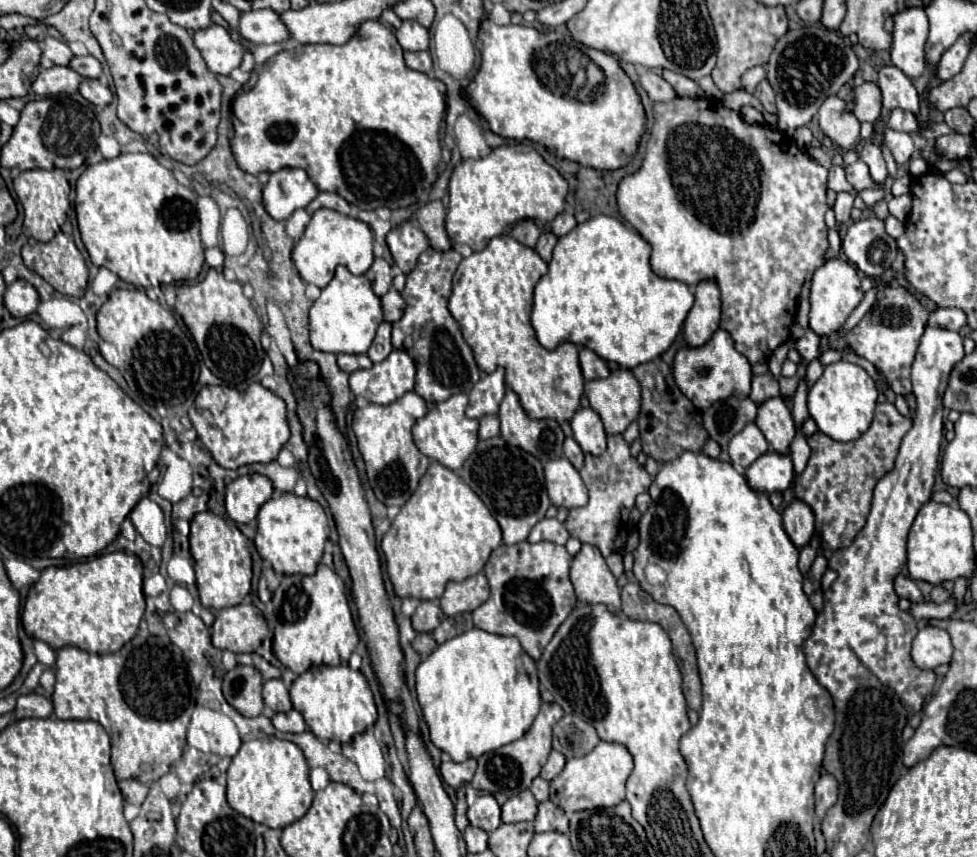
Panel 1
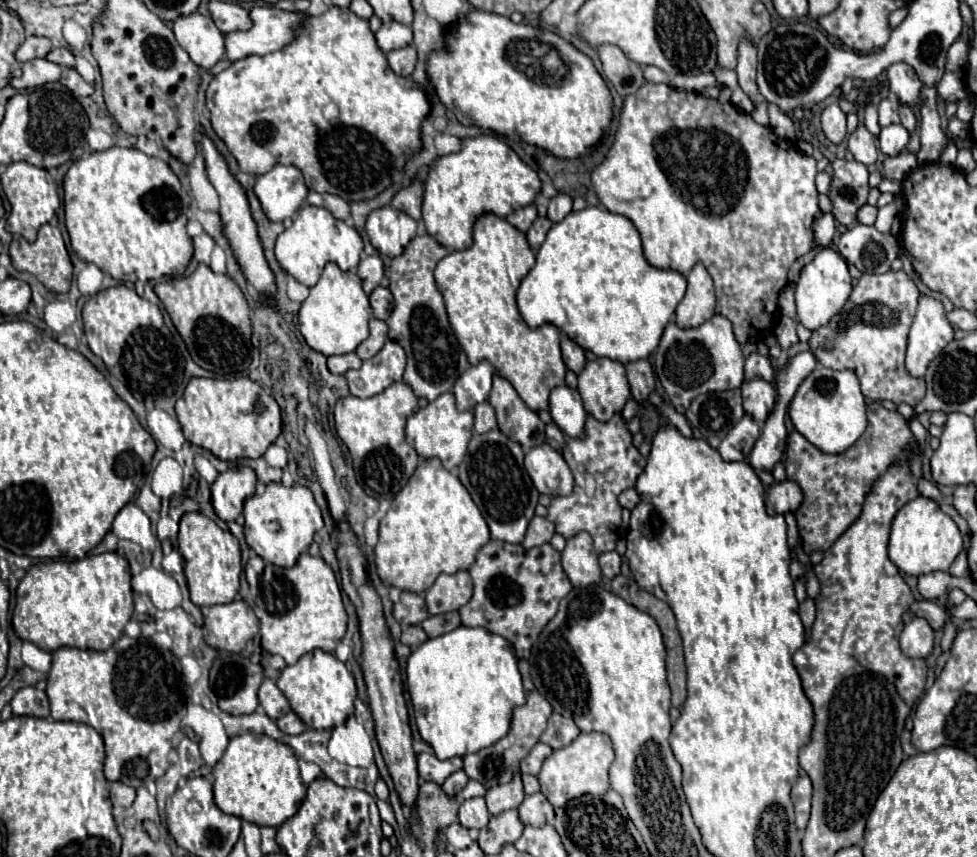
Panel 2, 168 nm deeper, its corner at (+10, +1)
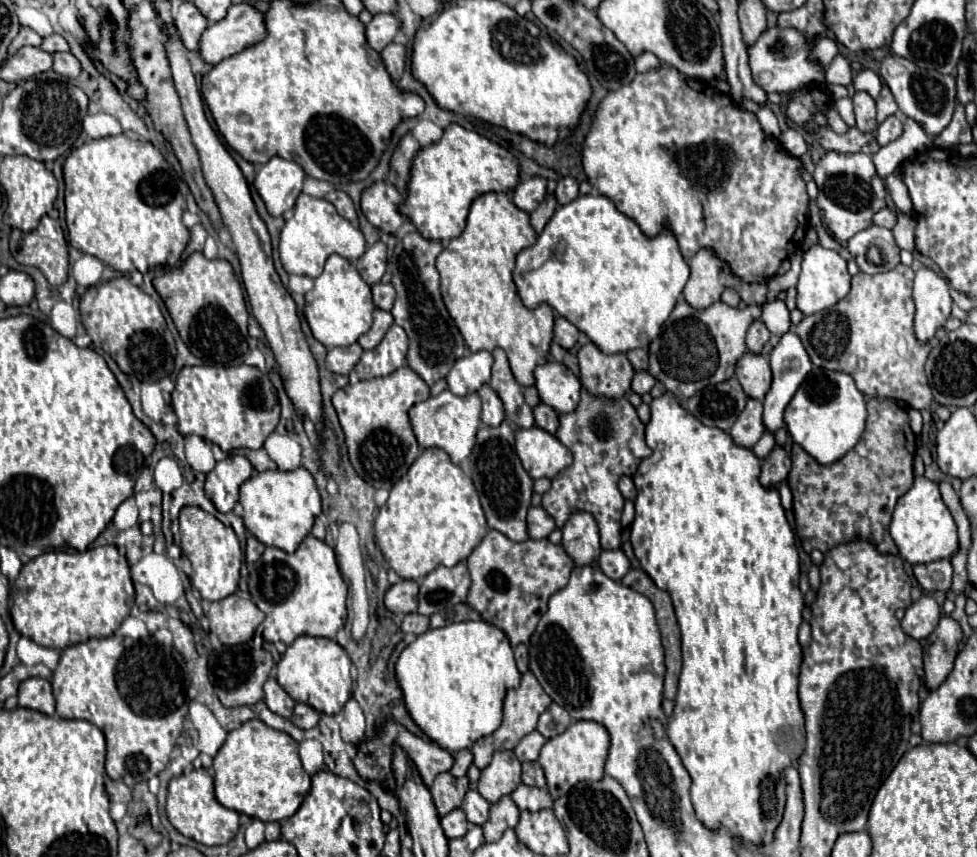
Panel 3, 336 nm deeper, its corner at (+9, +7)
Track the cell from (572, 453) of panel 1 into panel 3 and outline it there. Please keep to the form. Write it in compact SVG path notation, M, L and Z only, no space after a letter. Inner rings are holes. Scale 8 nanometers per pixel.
M539 404L533 408L533 414L535 414L535 424L543 430L547 430L549 434L555 434L557 428L559 428L559 416L553 408L549 408L547 404Z

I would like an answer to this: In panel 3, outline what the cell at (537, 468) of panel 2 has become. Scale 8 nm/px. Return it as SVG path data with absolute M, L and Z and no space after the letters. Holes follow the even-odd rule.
M533 426L515 432L515 448L523 468L533 480L553 478L561 468L573 464L573 454L549 432Z

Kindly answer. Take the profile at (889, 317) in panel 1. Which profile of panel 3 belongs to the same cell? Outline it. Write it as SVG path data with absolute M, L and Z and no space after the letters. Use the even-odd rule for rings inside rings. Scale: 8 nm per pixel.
M897 264L885 274L853 276L851 292L833 308L805 316L795 328L809 358L815 366L851 374L857 388L865 396L901 400L917 410L931 410L931 388L925 376L925 360L929 352L948 334L943 327L935 338L923 346L913 332L913 288L915 272L911 266Z

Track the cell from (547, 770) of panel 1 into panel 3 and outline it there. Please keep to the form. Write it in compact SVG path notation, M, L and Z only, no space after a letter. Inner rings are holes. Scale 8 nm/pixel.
M537 730L527 734L517 746L515 746L515 756L519 758L519 762L535 762L539 758L539 752L543 748L543 744L547 742L545 736L541 736Z

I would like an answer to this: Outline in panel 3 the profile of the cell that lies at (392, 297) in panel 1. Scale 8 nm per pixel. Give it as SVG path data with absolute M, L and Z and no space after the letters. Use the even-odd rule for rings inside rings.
M379 282L379 284L373 284L371 290L373 290L373 302L375 302L377 308L381 308L381 310L391 310L393 308L393 302L395 302L393 284Z

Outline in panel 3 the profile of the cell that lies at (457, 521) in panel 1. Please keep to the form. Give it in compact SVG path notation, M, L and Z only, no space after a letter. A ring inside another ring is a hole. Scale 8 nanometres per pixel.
M427 448L421 452L409 472L391 488L387 504L375 518L375 536L385 562L405 580L423 580L429 572L433 572L433 568L441 564L453 566L465 560L487 532L489 526L471 478L463 474L463 470L455 466L441 448Z

